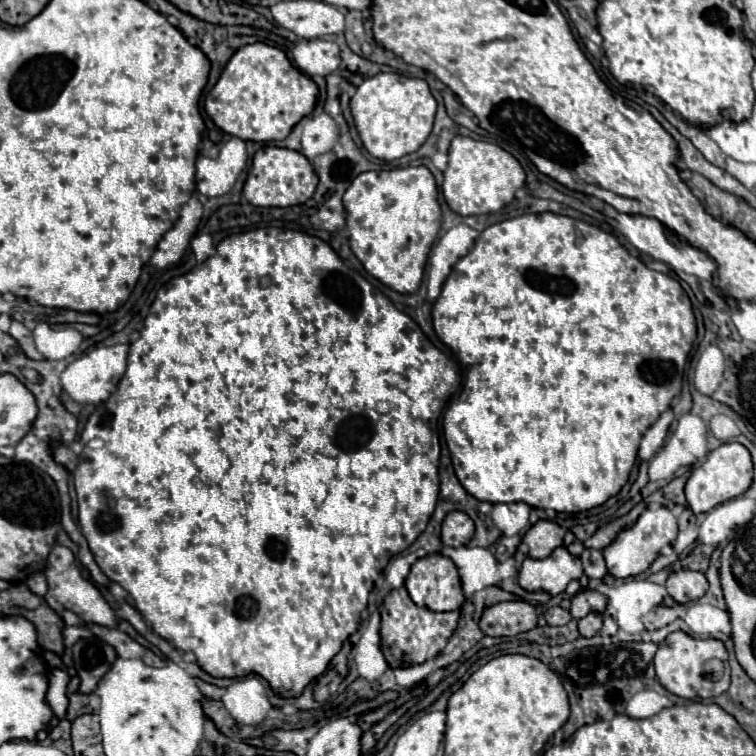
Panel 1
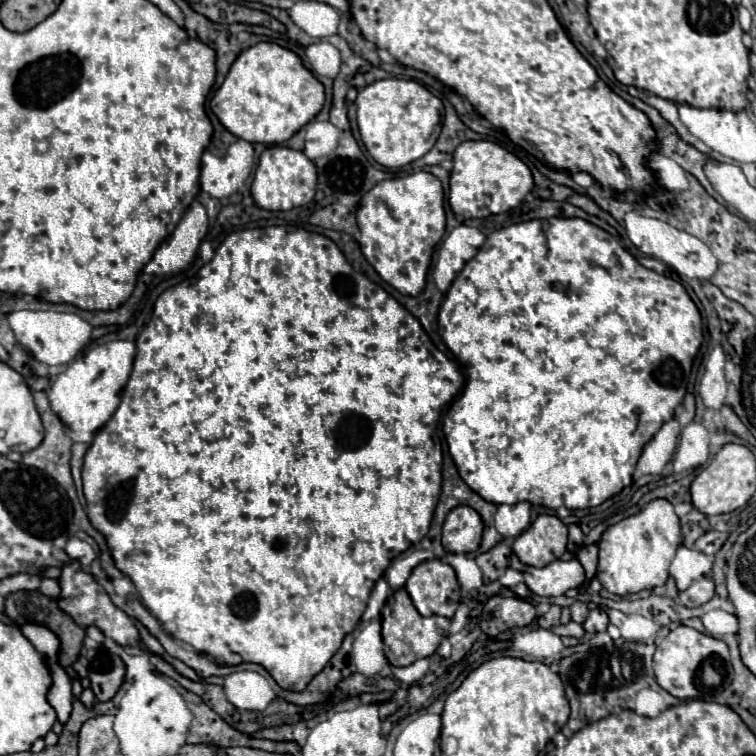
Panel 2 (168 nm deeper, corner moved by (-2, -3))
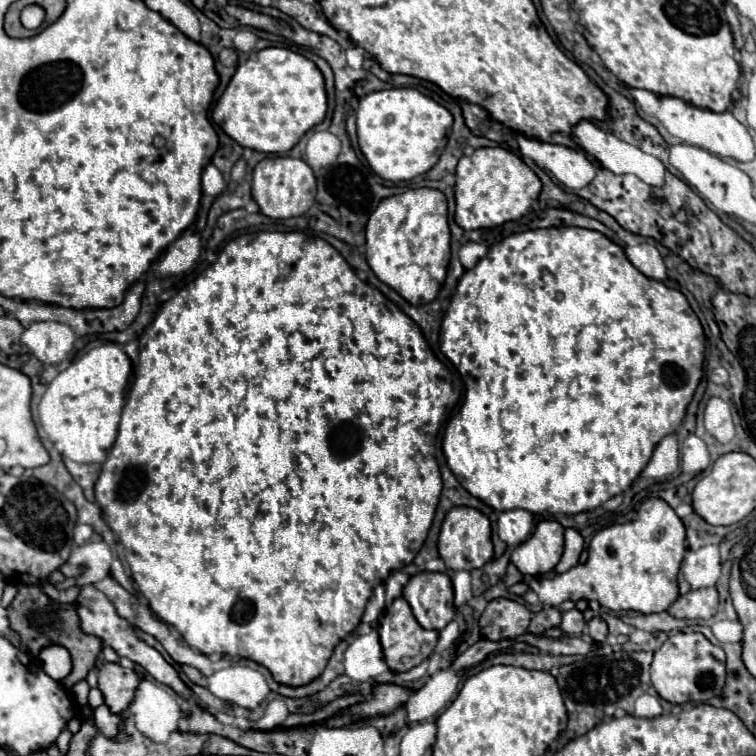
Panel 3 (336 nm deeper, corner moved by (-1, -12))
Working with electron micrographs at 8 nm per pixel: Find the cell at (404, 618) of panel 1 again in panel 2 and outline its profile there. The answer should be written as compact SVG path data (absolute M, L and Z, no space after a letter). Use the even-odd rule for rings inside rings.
M406 589L394 591L390 601L386 601L386 605L382 609L384 653L390 661L390 665L394 665L394 667L406 667L406 665L412 665L418 659L434 655L440 641L448 635L448 629L450 629L450 619L448 617L440 617L440 615L424 617L424 615L420 615L416 611L416 607L412 605L412 599L406 593Z

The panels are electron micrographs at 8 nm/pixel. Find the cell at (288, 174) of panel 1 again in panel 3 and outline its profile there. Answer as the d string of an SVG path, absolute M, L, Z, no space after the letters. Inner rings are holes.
M275 156L261 160L253 168L253 198L259 204L261 212L269 218L283 220L305 214L315 202L315 192L317 192L315 174L305 160L291 156Z

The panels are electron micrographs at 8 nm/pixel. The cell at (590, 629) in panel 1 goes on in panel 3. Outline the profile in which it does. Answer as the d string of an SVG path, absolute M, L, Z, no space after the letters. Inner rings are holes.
M595 616L595 618L587 624L587 636L591 636L591 638L597 640L597 642L605 642L605 638L607 638L607 624L605 624L599 616Z

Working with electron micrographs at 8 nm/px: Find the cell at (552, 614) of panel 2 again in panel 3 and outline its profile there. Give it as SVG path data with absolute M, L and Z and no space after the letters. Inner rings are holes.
M543 606L541 612L533 614L527 632L539 636L539 634L543 634L547 628L559 626L559 622L561 622L561 612L559 612L557 608L553 608L553 606Z

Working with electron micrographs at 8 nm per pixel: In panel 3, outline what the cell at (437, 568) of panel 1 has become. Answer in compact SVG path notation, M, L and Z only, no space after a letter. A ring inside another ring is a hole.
M419 572L411 576L403 588L403 598L425 630L441 630L453 620L453 586L443 572Z

